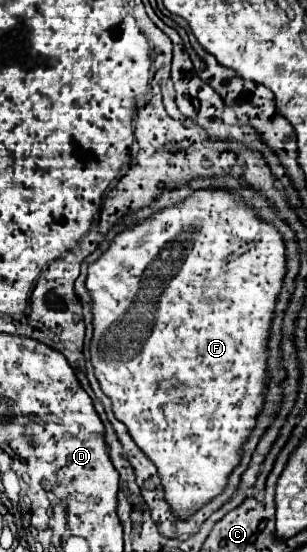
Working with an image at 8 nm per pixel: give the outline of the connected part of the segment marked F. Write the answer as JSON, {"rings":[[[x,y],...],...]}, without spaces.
{"rings":[[[196,191],[184,203],[168,207],[150,219],[142,221],[138,227],[122,231],[108,247],[108,251],[90,265],[86,287],[92,293],[92,313],[94,313],[94,337],[90,345],[92,363],[96,379],[100,381],[102,391],[112,401],[114,415],[126,423],[128,433],[136,441],[136,445],[152,459],[158,467],[158,475],[162,479],[166,501],[170,503],[172,511],[180,517],[192,515],[192,511],[200,509],[208,499],[216,497],[220,489],[224,489],[230,471],[240,461],[240,449],[250,435],[250,429],[256,423],[256,415],[264,403],[264,385],[266,385],[266,341],[268,329],[274,313],[274,303],[282,287],[282,277],[286,271],[284,259],[284,243],[282,235],[272,227],[262,223],[238,197],[226,191]]]}

